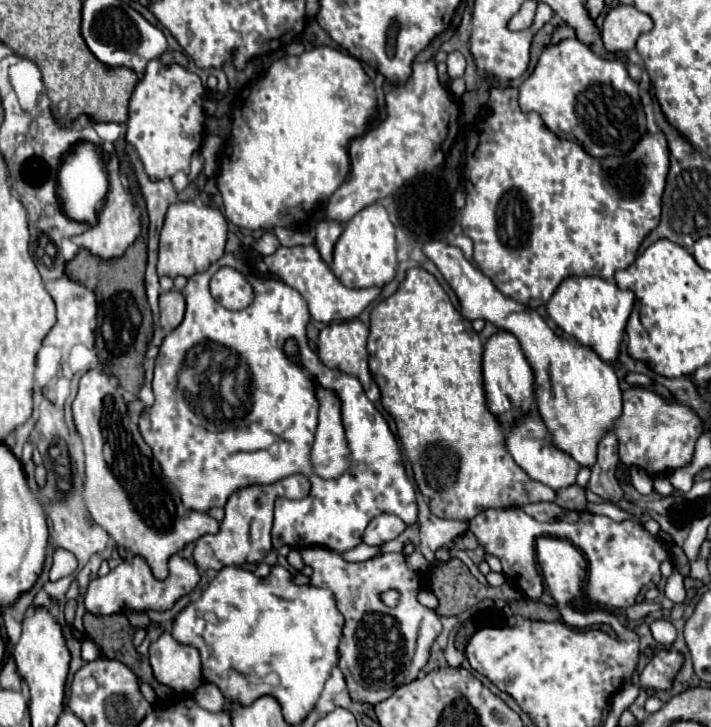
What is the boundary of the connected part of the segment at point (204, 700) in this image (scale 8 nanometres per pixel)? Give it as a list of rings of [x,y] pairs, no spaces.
[[[203,683],[195,693],[193,699],[207,711],[221,711],[225,707],[225,697],[221,695],[219,687],[213,683]]]

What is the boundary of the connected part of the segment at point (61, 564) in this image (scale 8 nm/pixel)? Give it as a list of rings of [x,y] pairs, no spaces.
[[[55,549],[51,575],[71,575],[77,569],[77,559],[69,555],[65,549]]]

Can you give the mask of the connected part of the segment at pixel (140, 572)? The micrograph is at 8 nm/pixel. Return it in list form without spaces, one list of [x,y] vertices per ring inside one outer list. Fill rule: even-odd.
[[[179,553],[169,559],[169,577],[163,581],[153,577],[153,573],[149,571],[149,565],[143,557],[133,555],[133,557],[127,557],[121,565],[117,565],[105,577],[97,577],[95,581],[91,581],[91,585],[85,593],[85,607],[93,615],[147,611],[147,609],[163,611],[163,609],[171,609],[179,597],[191,593],[195,589],[195,585],[199,583],[199,579],[201,577],[199,577],[199,569],[195,567],[195,563],[187,561]]]

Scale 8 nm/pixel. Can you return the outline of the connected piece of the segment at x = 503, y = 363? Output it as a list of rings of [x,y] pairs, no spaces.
[[[509,331],[493,333],[483,345],[483,379],[487,391],[487,405],[497,415],[497,419],[509,427],[517,417],[529,413],[535,403],[533,397],[533,369],[517,341],[517,337]]]

